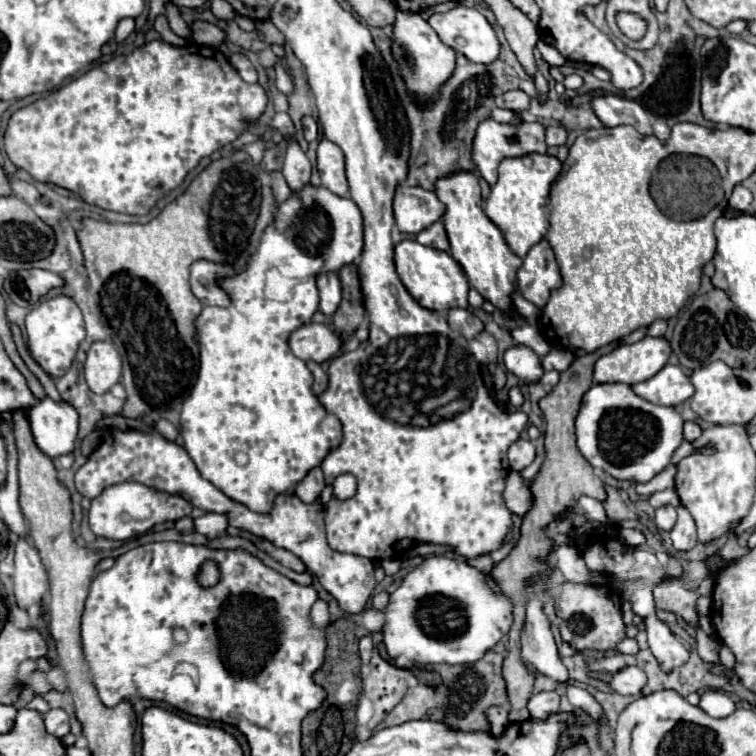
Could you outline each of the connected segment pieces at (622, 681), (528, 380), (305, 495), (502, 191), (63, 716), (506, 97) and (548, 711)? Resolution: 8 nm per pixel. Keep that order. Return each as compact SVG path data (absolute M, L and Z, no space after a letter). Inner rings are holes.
M628 666L624 670L620 670L614 678L612 678L612 690L618 694L628 694L628 696L638 696L642 692L642 688L646 686L646 674L636 668L636 666Z
M512 346L504 354L504 364L508 372L520 378L524 384L536 384L540 382L544 370L540 364L540 358L526 346Z
M316 466L304 476L304 480L300 480L294 486L294 494L304 502L314 502L314 498L324 490L324 486L326 486L324 474L322 474L320 466Z
M526 154L522 158L506 158L498 168L498 182L492 186L486 200L486 216L502 230L508 246L520 258L538 244L548 232L548 192L554 178L560 174L562 162L548 154Z
M50 708L44 714L44 724L46 724L46 730L58 738L70 732L70 716L62 708Z
M522 90L502 92L494 98L494 102L498 108L506 108L506 110L528 110L528 106L530 106L530 98Z
M538 692L532 694L528 700L528 710L532 720L546 720L554 712L558 712L560 696L556 692Z

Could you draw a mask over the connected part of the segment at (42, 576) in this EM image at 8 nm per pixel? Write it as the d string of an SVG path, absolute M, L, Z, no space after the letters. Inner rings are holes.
M16 538L16 554L14 554L14 594L22 608L40 602L48 592L48 574L38 556L38 548L26 538Z

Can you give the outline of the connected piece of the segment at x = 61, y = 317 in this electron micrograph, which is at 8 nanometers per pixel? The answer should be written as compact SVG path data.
M56 296L50 300L42 300L36 308L30 310L26 316L26 336L28 336L28 350L32 358L50 374L50 376L62 376L76 356L78 344L84 340L84 320L82 312L76 306L74 300L66 296Z

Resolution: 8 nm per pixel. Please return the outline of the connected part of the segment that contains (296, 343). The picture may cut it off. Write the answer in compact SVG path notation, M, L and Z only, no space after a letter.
M310 322L290 334L288 346L296 358L314 360L314 362L322 364L324 360L328 360L330 356L340 352L342 340L328 326Z

